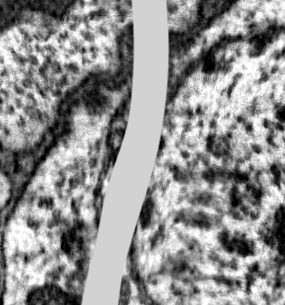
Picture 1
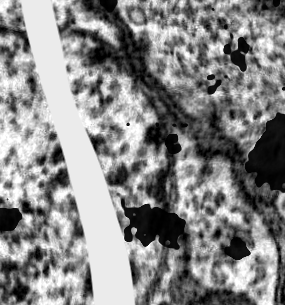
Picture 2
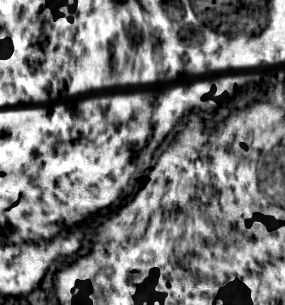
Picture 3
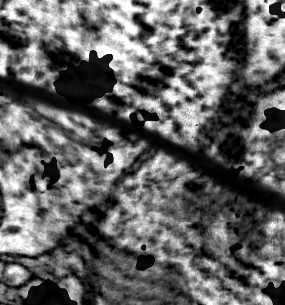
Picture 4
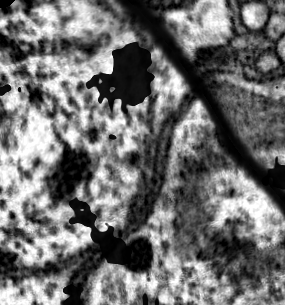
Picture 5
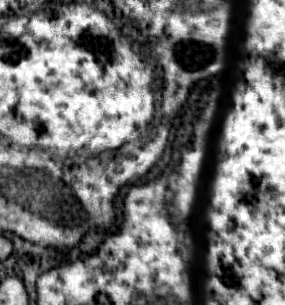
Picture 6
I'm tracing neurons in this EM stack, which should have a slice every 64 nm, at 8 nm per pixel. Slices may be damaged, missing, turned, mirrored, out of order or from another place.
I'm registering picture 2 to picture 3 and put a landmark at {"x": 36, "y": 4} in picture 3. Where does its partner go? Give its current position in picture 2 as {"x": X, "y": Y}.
{"x": 13, "y": 304}

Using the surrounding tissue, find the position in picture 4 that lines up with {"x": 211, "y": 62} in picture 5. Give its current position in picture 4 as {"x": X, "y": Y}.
{"x": 59, "y": 233}

